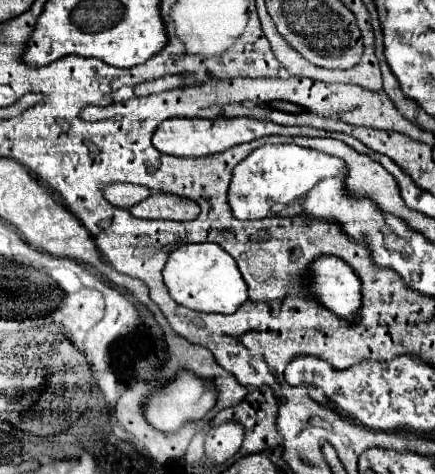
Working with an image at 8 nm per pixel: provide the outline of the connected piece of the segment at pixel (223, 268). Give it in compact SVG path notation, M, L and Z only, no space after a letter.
M223 258L219 270L163 270L163 282L177 304L197 312L233 314L247 300L247 284L233 258Z

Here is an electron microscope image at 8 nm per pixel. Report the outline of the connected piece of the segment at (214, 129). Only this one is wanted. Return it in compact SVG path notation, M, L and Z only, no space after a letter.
M169 118L159 124L153 134L153 146L161 154L179 156L179 158L201 158L225 152L237 144L251 142L255 138L283 134L283 136L327 136L325 130L305 128L305 126L279 126L267 120L251 120L251 118L215 118L215 120L199 120L199 118Z

